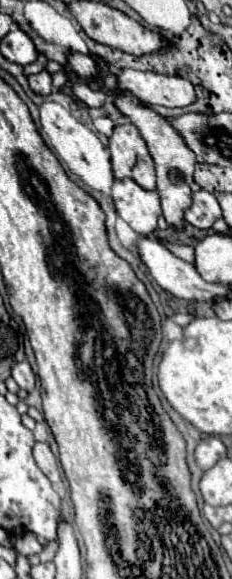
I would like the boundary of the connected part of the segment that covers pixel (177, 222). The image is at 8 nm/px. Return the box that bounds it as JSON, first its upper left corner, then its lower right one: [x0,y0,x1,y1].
[113,92,195,230]

